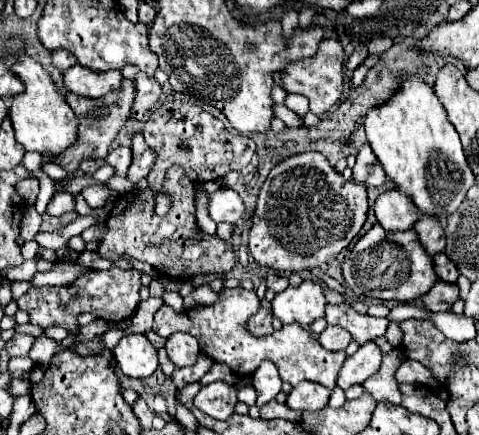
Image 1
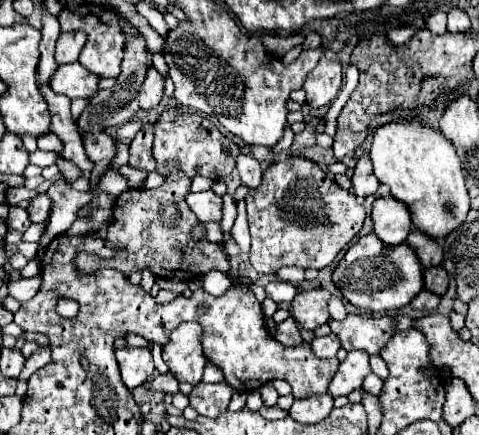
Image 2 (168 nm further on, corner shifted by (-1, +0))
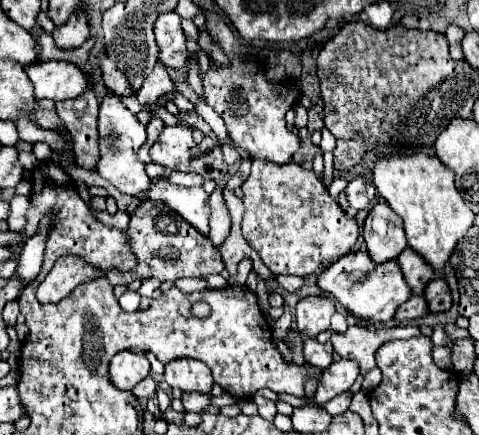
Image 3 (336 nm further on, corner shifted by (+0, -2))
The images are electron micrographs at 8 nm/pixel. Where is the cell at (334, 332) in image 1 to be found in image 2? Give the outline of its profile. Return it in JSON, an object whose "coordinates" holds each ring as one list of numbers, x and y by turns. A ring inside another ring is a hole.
{"coordinates":[[333,334,323,336,323,338,313,338,309,344,311,344,313,354,319,356,319,358,333,358,337,354,339,346,341,346,337,336,333,336]]}

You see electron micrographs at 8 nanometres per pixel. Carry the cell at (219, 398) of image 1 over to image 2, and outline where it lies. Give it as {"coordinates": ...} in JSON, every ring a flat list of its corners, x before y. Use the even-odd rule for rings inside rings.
{"coordinates":[[227,382,219,384,197,384,189,392,189,406,195,408,201,416,217,418,221,412,227,410,227,404,231,400,233,388]]}

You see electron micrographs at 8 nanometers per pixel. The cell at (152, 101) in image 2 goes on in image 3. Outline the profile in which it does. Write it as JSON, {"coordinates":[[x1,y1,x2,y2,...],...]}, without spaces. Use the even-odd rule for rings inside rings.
{"coordinates":[[158,62,154,66,154,70,150,72,150,76,144,80,142,88,138,90,136,98,140,104,154,104,160,96,164,96,168,90,174,88,174,82,170,80,166,68]]}

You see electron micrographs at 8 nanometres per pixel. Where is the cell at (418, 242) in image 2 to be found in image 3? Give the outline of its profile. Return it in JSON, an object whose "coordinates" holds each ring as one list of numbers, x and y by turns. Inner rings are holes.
{"coordinates":[[410,246,404,248,404,252,398,256,398,262,414,294,422,294,424,286,436,276,436,270,430,268,430,264,424,264,424,258]]}

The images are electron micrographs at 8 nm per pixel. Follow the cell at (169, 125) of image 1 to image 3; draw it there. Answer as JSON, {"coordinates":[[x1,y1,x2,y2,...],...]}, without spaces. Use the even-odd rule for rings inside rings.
{"coordinates":[[174,124,174,126,164,126,164,130,160,132,158,140,154,142,154,146,150,148,150,158,152,162,160,164,166,168,166,172,178,170,178,172,192,172,192,174,200,174,204,178,212,178,212,180,220,180,226,176,228,172,228,164,222,158,222,150,220,144,216,140,212,140,210,136,204,134,202,142,196,144,194,136,192,136,192,128,188,124]]}

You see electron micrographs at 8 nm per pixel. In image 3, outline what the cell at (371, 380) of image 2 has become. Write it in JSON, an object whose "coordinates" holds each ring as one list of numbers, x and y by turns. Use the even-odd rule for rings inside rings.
{"coordinates":[[348,326,346,332,332,334,332,346,342,358,356,360,360,364,360,374,365,376,368,370,372,370,374,364,374,352,398,338,412,338,418,336,420,330,416,326,396,326,396,328,382,328,382,330,368,330,362,326]]}

